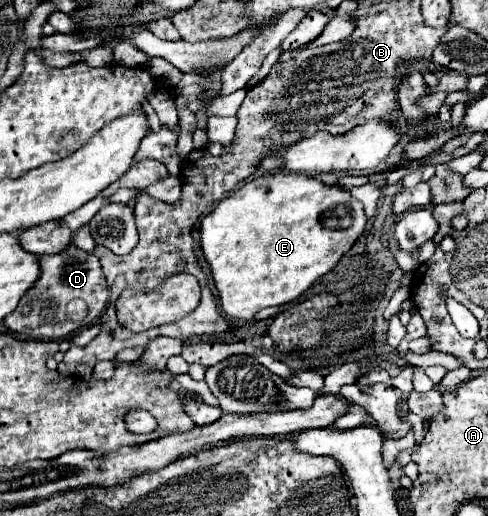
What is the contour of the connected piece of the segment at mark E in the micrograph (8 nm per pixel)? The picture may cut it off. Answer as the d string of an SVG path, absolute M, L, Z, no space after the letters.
M266 173L248 181L236 193L222 199L198 227L200 247L210 267L224 315L238 321L250 321L264 307L294 301L340 261L340 257L364 233L366 221L360 201L352 199L348 191L336 185L324 185L314 177Z

